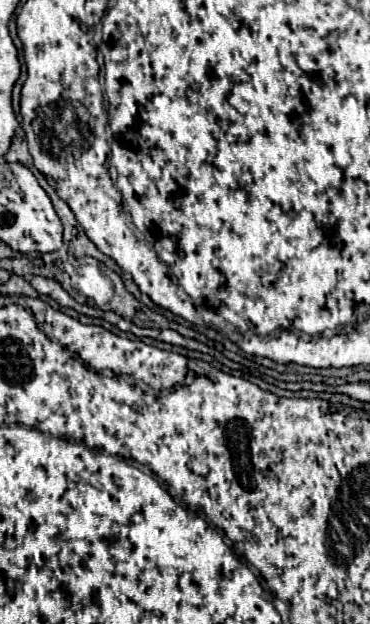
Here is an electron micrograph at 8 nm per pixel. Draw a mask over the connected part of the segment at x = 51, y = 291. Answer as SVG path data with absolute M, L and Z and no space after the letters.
M33 276L31 278L31 286L39 292L39 294L47 294L51 296L53 300L57 300L61 306L67 306L67 308L73 308L77 312L83 312L83 314L89 314L89 316L103 316L105 312L101 312L99 308L89 308L87 304L79 304L75 302L69 292L53 278L45 278L45 276Z

